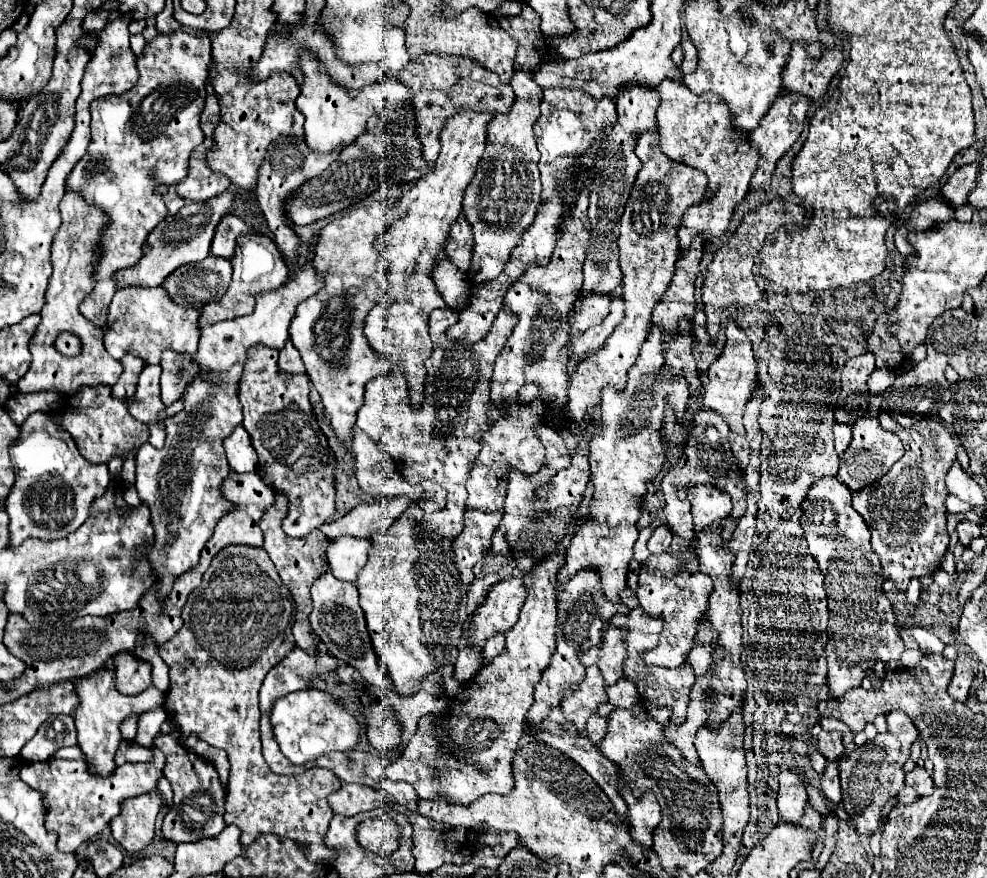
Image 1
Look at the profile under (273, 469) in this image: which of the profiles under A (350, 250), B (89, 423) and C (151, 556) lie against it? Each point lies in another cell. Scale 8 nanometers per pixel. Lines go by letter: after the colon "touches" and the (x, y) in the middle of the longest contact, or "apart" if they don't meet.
A: touches (309, 379)
B: apart
C: touches (243, 371)

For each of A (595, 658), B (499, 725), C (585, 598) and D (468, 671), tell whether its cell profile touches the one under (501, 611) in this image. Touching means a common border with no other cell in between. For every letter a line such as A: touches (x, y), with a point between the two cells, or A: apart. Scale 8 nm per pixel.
A: apart
B: touches (521, 605)
C: apart
D: touches (472, 646)

